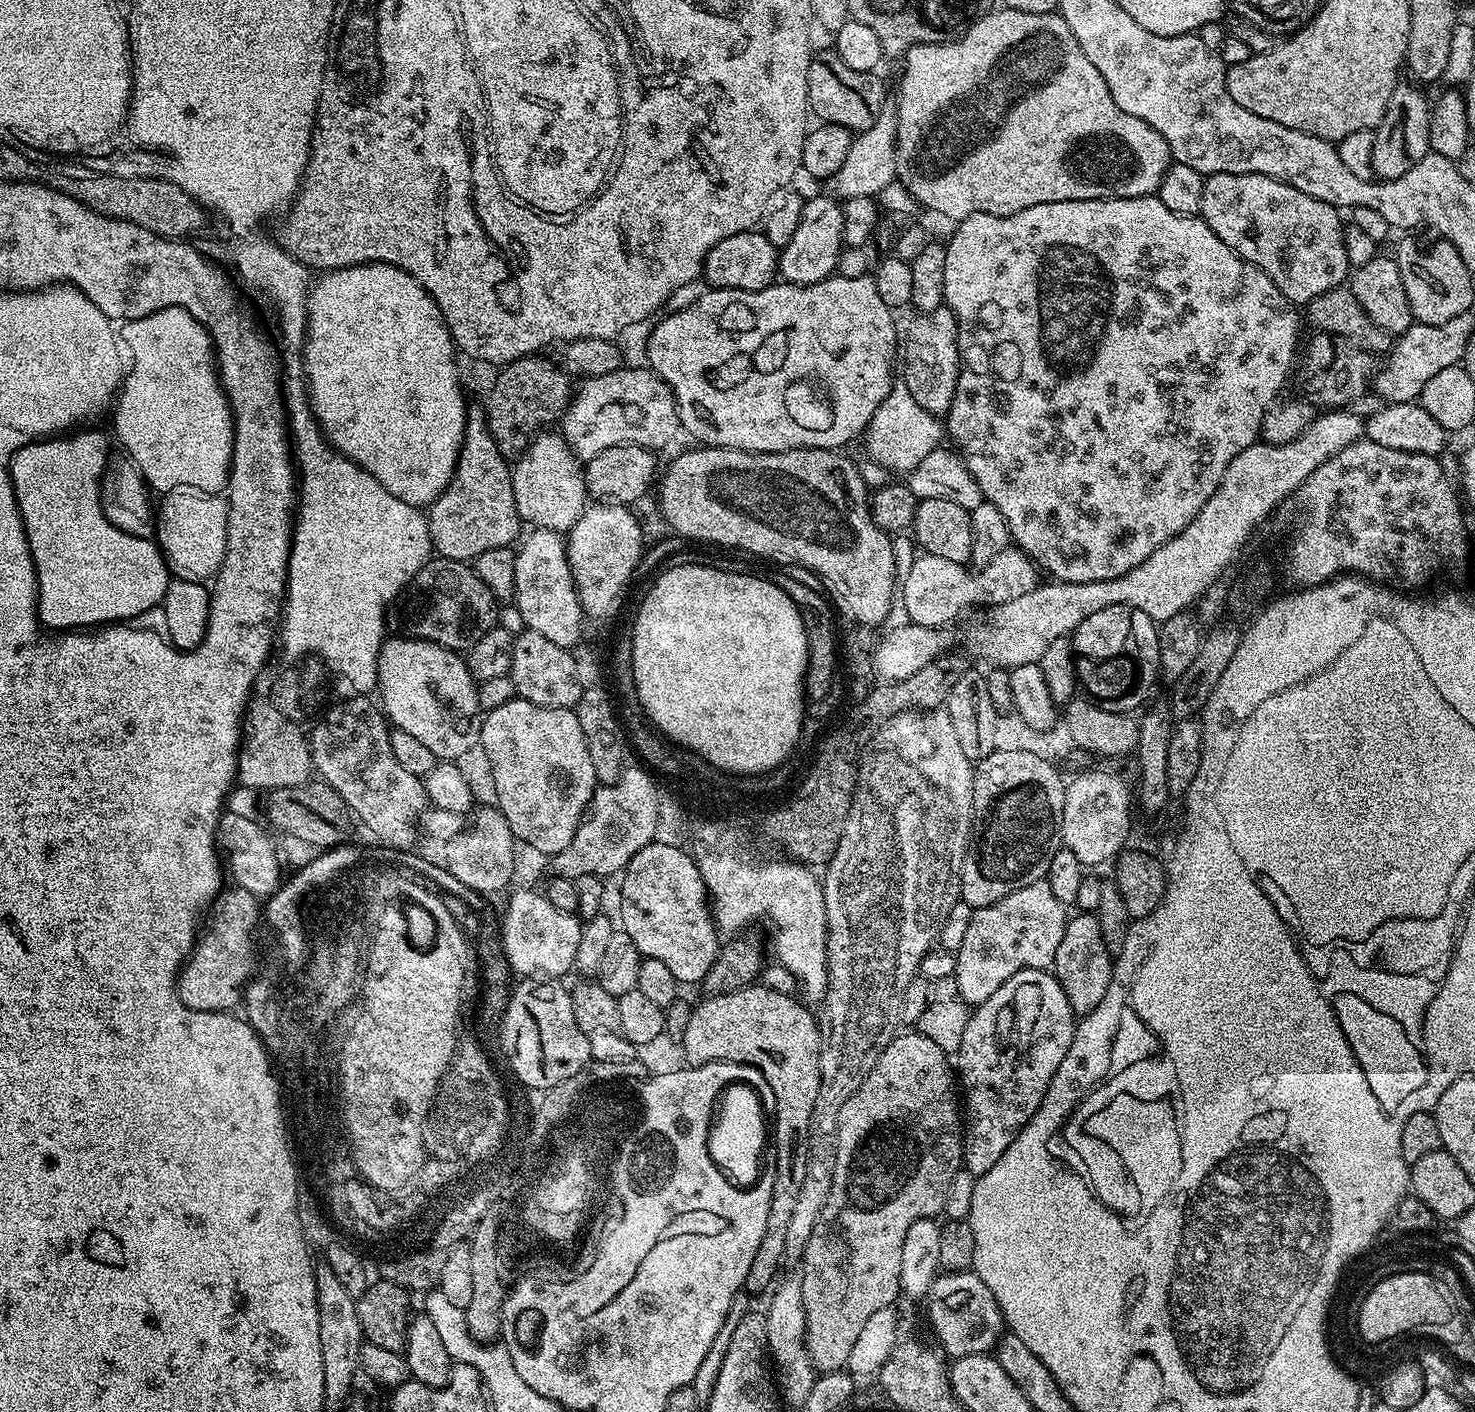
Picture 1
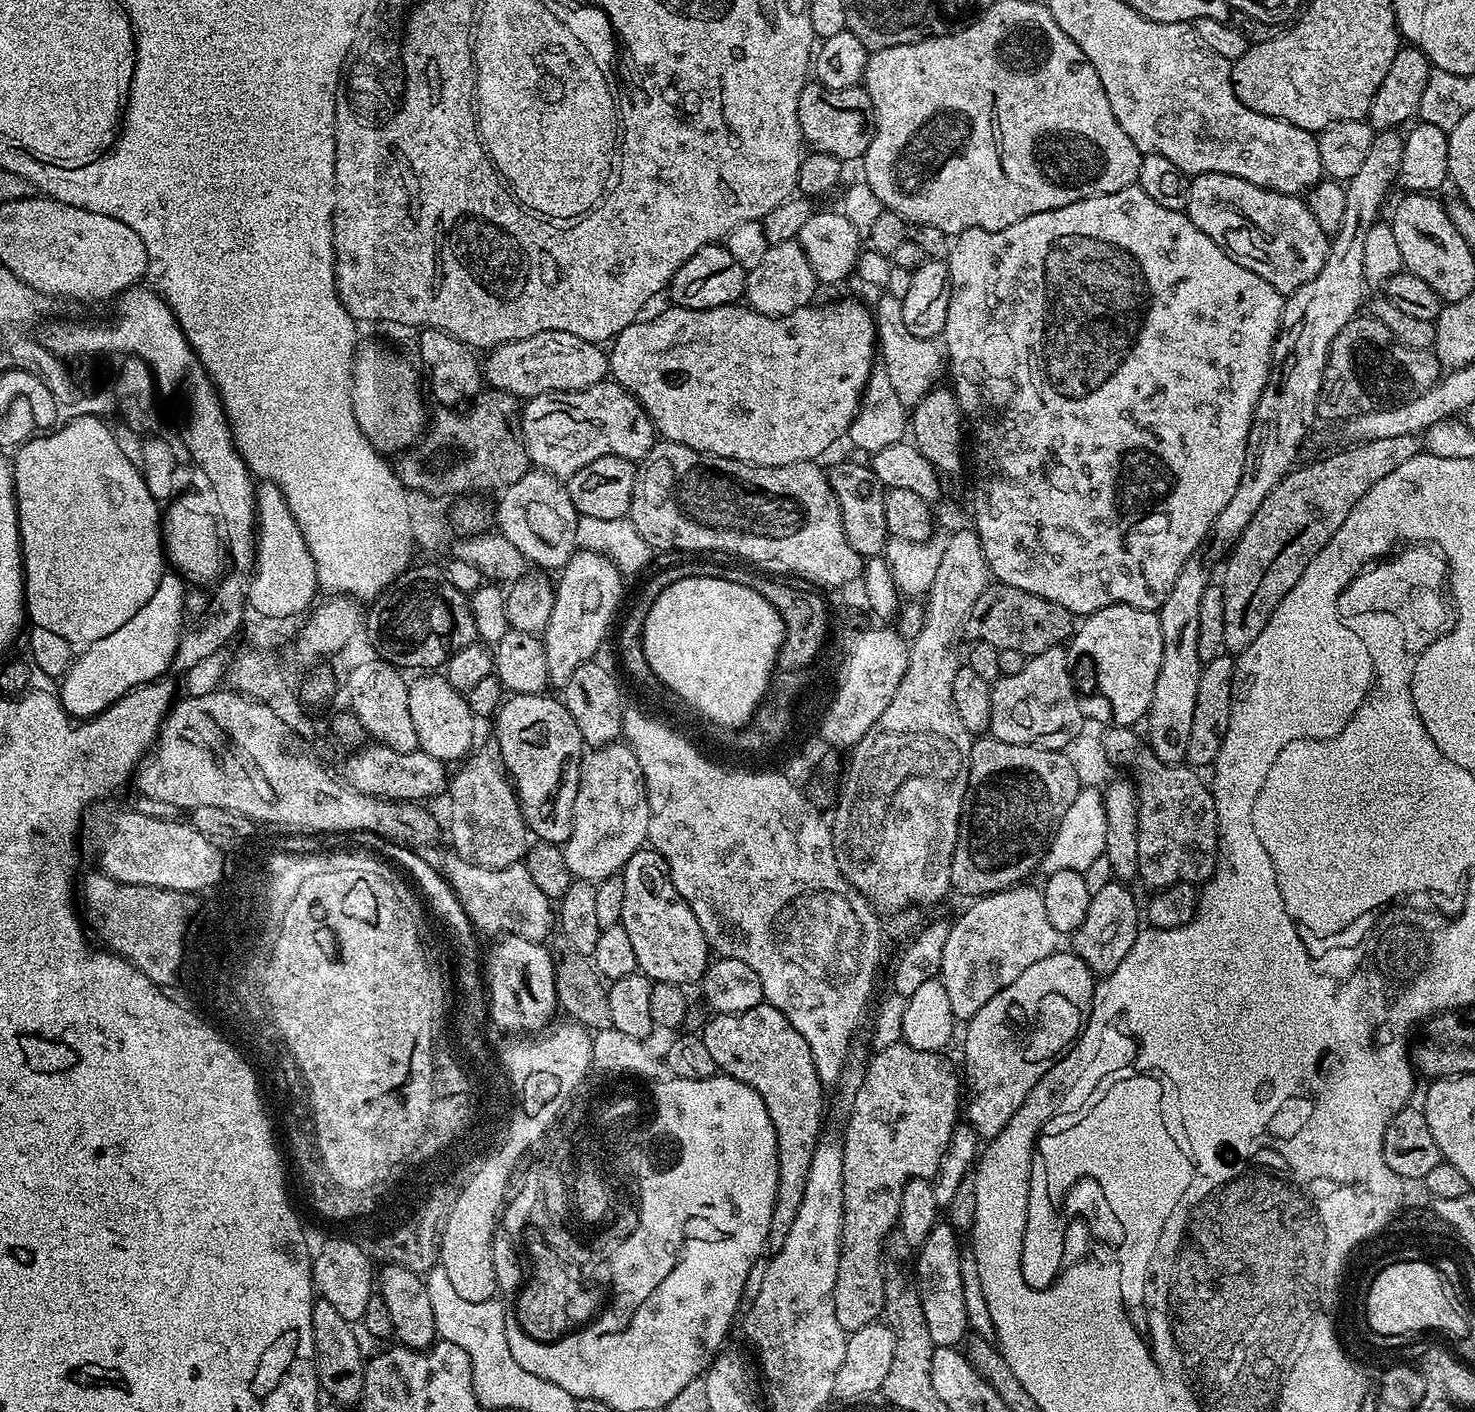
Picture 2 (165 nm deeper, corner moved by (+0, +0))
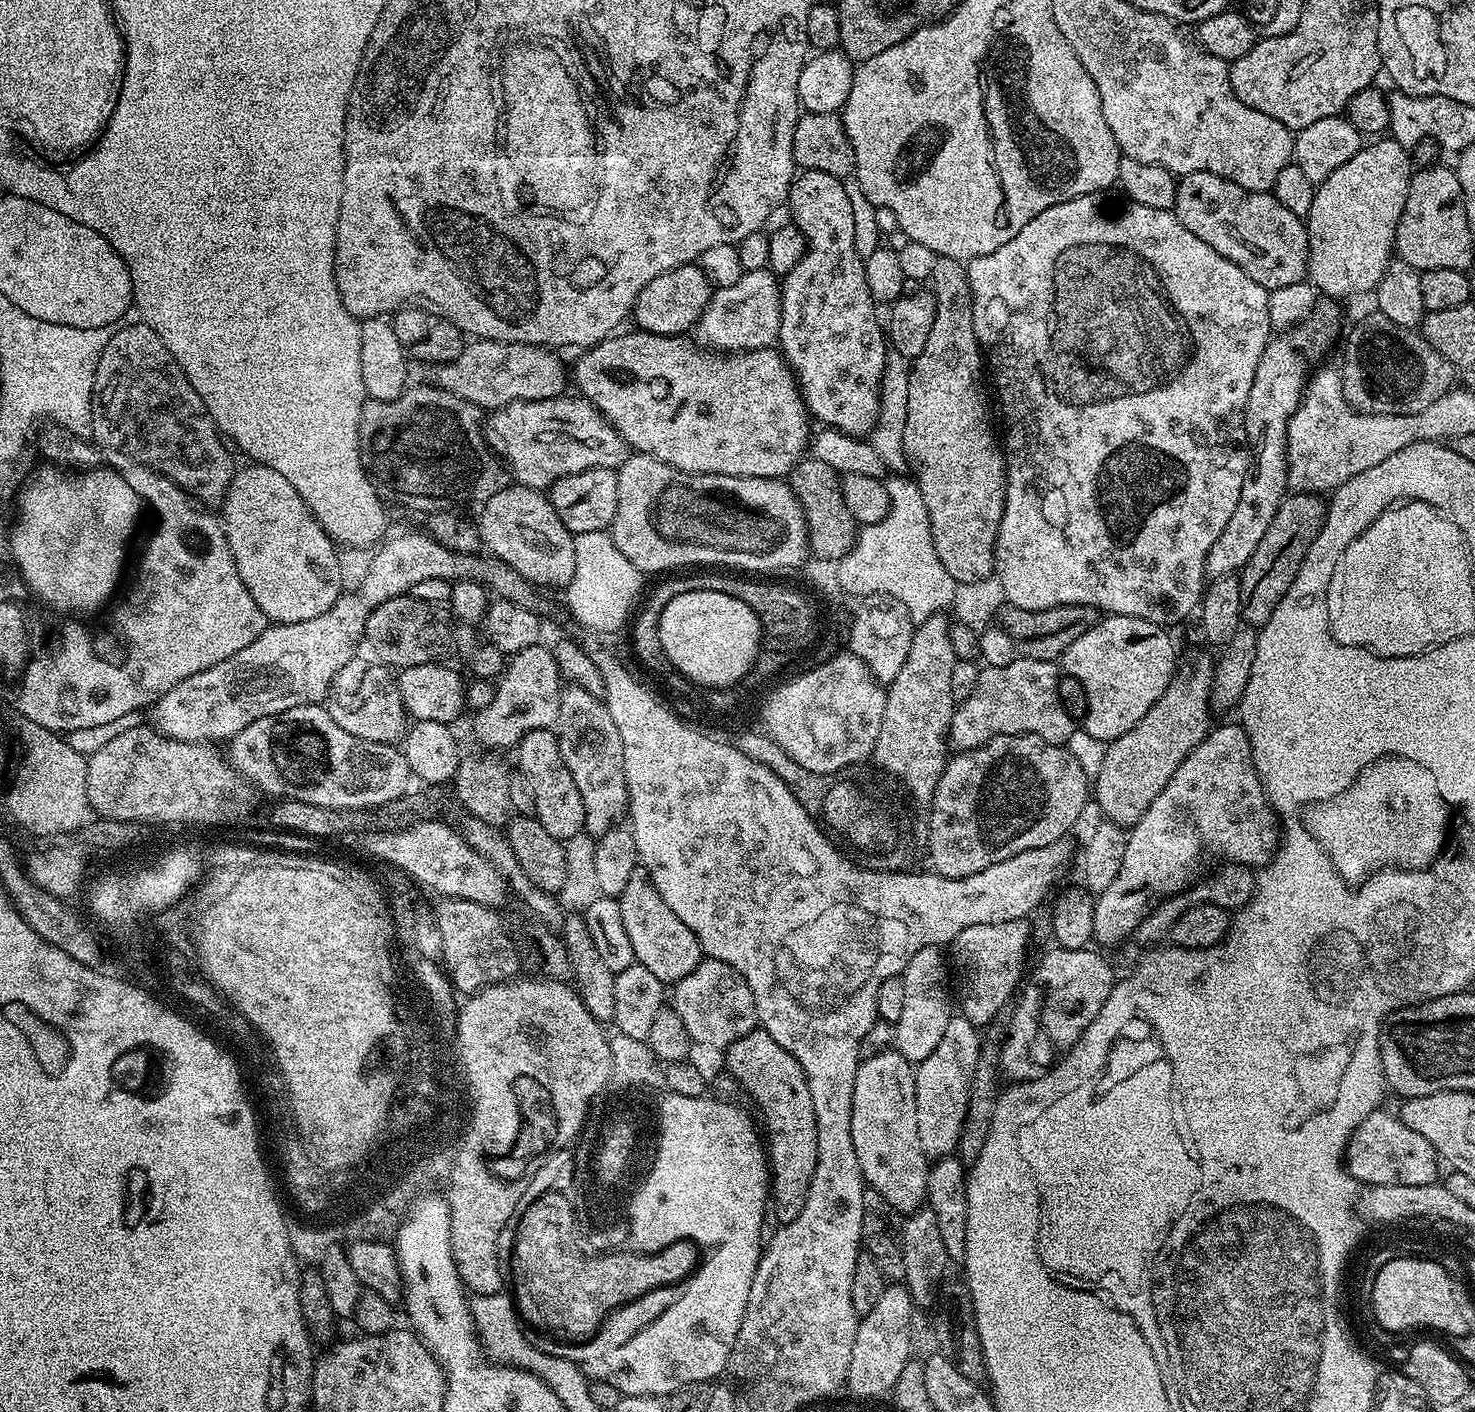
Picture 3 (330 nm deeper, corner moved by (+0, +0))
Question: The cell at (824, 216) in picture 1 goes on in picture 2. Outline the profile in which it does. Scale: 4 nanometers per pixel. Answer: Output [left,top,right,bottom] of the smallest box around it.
[744,240,818,316]

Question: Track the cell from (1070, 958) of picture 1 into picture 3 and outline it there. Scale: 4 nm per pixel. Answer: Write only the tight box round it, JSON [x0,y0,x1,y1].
[1094,722,1282,944]

